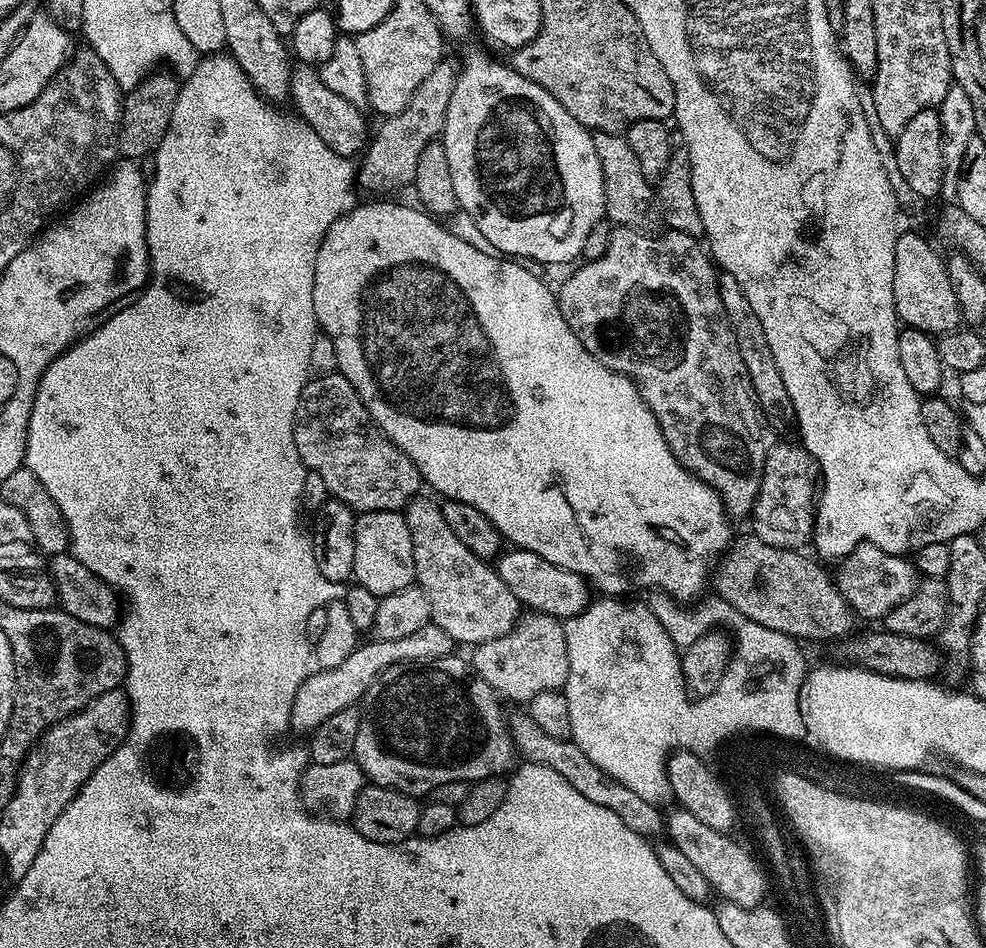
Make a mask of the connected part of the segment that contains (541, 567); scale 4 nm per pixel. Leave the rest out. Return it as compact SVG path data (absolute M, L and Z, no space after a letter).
M509 547L501 551L494 567L502 582L510 586L510 594L514 594L514 598L518 598L525 609L545 612L563 622L578 615L590 603L588 581L570 570L562 570L562 566L554 566L554 562L546 562L546 558L538 558L538 554L530 550Z

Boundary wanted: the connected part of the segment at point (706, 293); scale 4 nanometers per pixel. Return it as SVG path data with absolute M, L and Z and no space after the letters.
M613 227L612 237L606 246L606 254L602 254L602 258L597 260L581 263L581 268L566 277L564 285L558 288L562 318L566 318L578 342L582 342L582 346L586 346L586 350L590 350L590 354L594 354L594 358L602 362L602 366L606 366L611 372L620 372L636 383L637 390L642 394L646 406L650 406L674 458L678 458L682 467L694 473L699 480L706 482L718 493L729 517L747 517L756 501L764 463L774 443L773 429L760 414L760 405L756 403L756 395L750 386L750 374L746 374L746 362L742 362L742 354L738 354L738 342L734 338L732 323L728 321L728 312L722 306L717 265L710 259L705 245L697 237L671 230L665 233L665 236L647 236L650 234L639 228Z

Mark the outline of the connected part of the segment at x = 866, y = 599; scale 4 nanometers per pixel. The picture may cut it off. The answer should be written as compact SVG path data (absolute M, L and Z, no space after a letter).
M861 542L856 545L856 549L839 561L837 572L834 572L834 583L839 588L844 600L852 607L857 617L868 620L883 621L890 610L894 610L915 590L918 583L918 573L911 559L889 550L876 542Z

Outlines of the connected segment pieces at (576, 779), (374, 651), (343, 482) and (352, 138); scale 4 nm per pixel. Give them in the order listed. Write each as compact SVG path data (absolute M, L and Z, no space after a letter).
M524 710L514 713L513 716L511 713L508 729L512 735L513 749L519 755L521 752L527 763L546 766L550 770L554 770L556 775L561 776L565 784L578 790L580 799L588 800L594 806L606 806L608 812L622 818L622 822L628 827L629 832L635 832L640 838L649 838L648 836L656 836L659 832L661 835L665 831L666 824L662 819L662 812L660 816L661 809L657 805L634 794L634 790L630 790L630 786L622 786L613 776L606 774L598 766L594 766L594 762L590 762L590 758L586 758L584 751L570 738L559 740L552 737L551 734L546 734L538 727L538 722L534 722L534 718L530 718L527 711Z
M431 622L414 630L412 634L406 634L406 638L373 639L371 643L357 643L356 648L340 666L313 671L302 682L302 686L298 686L298 694L294 694L290 709L290 724L293 729L297 728L304 734L311 733L313 728L330 718L330 714L338 714L338 710L359 705L373 680L395 664L425 664L438 658L446 658L454 652L454 641L450 634Z
M320 374L309 379L300 392L292 434L298 458L304 463L305 469L317 473L325 483L327 495L350 506L353 513L395 512L403 509L419 493L416 491L422 488L419 470L412 465L412 460L405 452L401 452L387 436L373 427L364 404L345 376Z
M297 63L293 67L289 95L290 104L296 107L295 115L307 124L310 130L314 130L314 134L318 134L318 138L322 138L322 142L326 142L326 146L334 150L334 154L355 157L363 153L370 139L370 127L368 128L364 121L365 113L346 102L346 98L334 94L334 90L329 90L313 65Z

